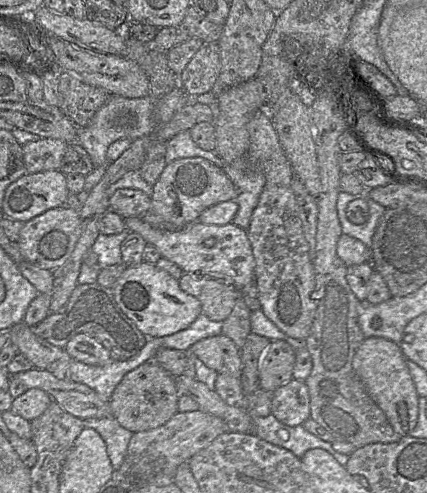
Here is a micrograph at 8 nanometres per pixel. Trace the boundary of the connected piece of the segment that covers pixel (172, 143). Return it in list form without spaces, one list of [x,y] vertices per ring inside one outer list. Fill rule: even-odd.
[[[189,131],[177,134],[166,143],[165,160],[167,164],[178,159],[191,157],[201,157],[219,168],[224,169],[225,167],[224,161],[216,154],[216,152],[206,151],[197,146],[192,140]]]

